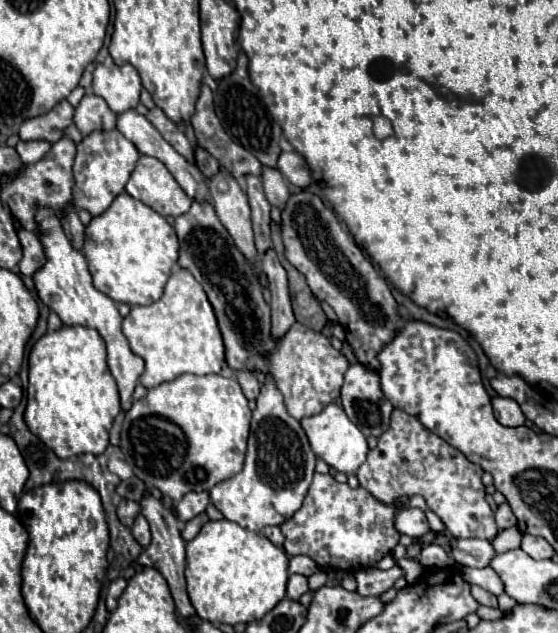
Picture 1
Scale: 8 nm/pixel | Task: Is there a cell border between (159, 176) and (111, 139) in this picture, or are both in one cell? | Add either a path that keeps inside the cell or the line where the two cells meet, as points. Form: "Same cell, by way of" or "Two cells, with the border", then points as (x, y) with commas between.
Two cells, with the border (125, 191), (130, 174), (134, 171), (141, 155)

